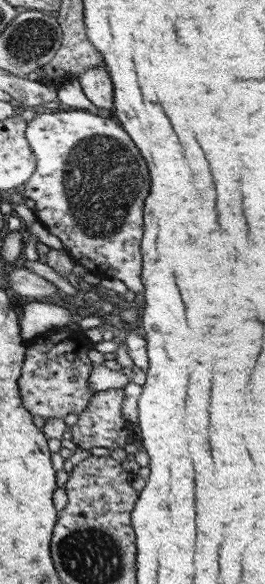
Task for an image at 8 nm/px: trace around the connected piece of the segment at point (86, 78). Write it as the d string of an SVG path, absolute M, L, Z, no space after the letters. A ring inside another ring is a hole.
M89 67L76 77L86 99L102 113L112 109L113 87L104 67Z

